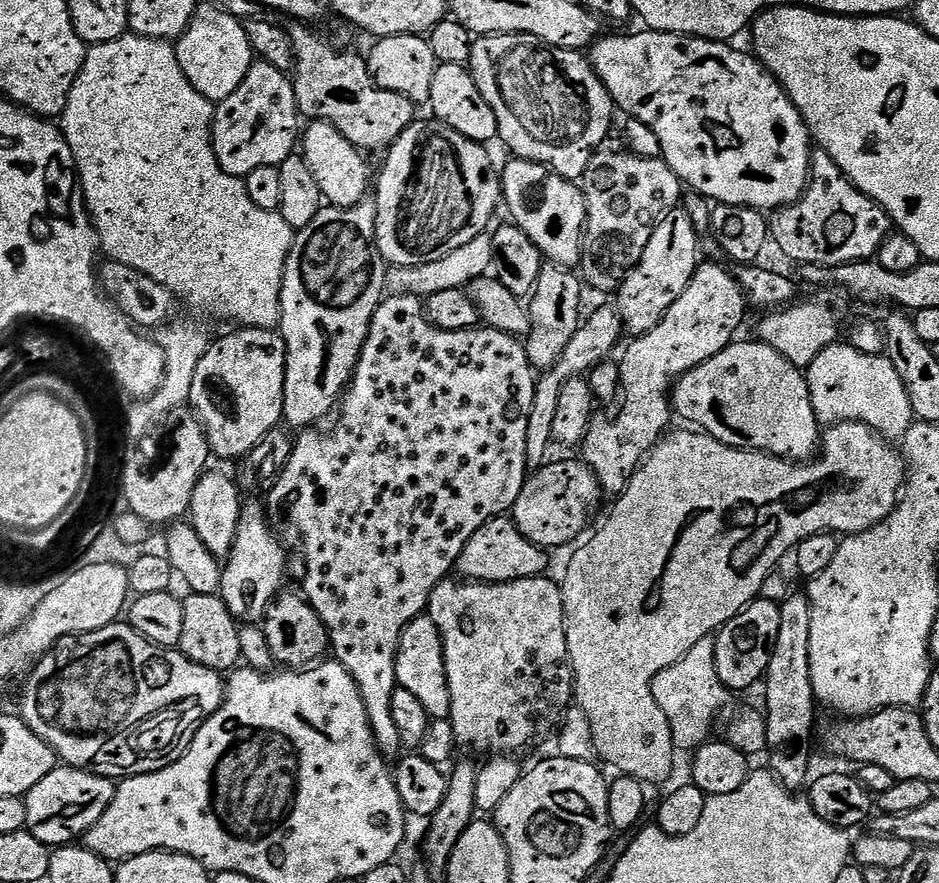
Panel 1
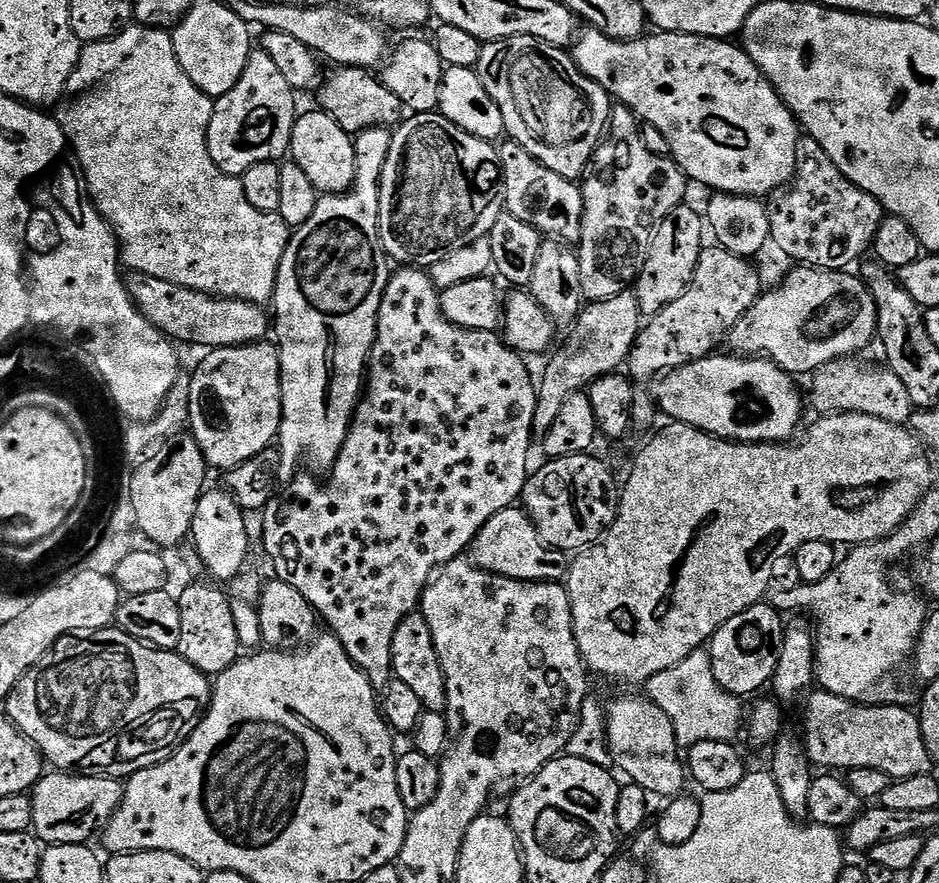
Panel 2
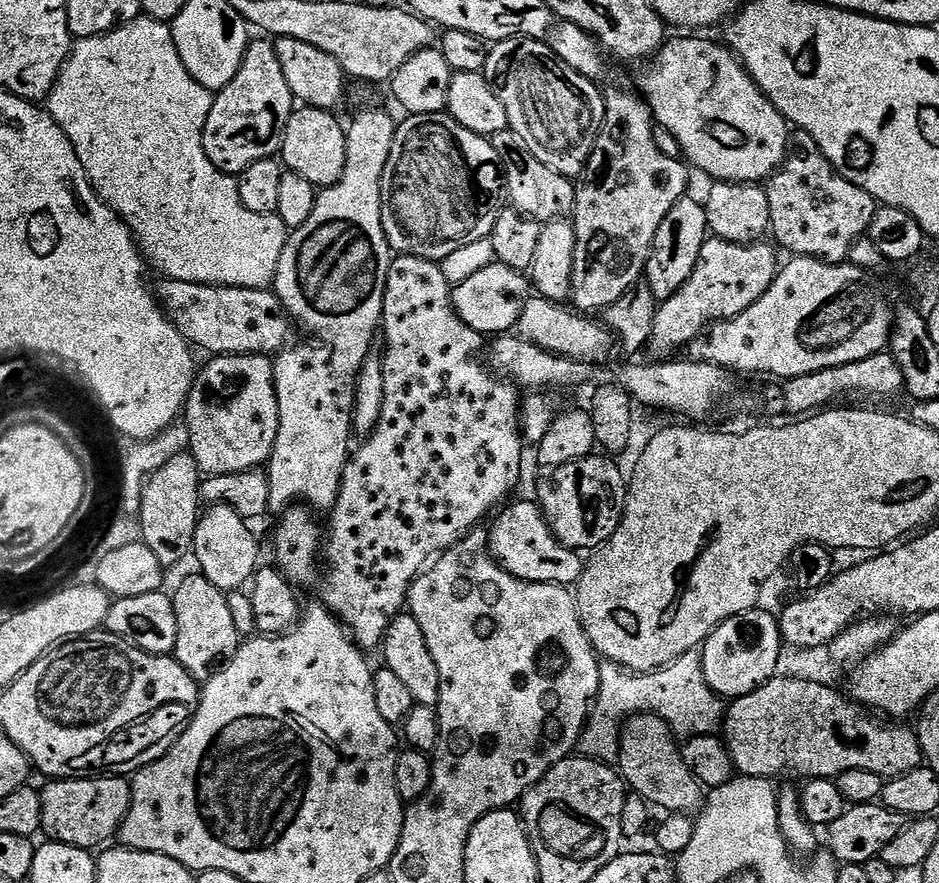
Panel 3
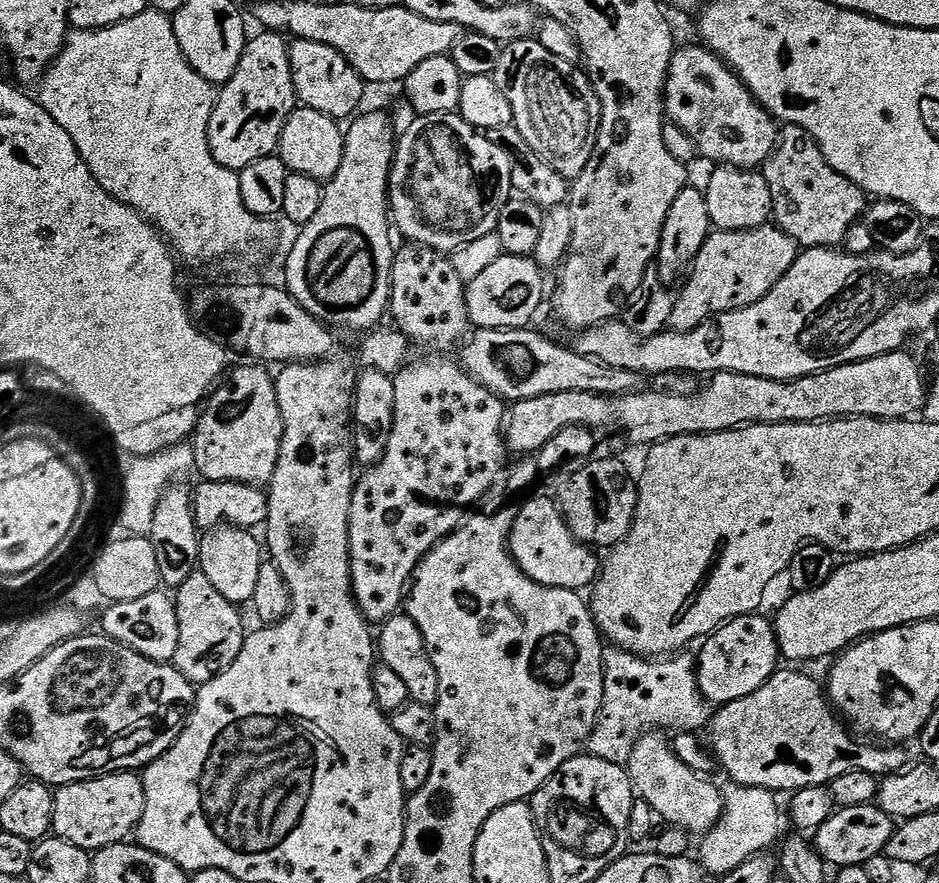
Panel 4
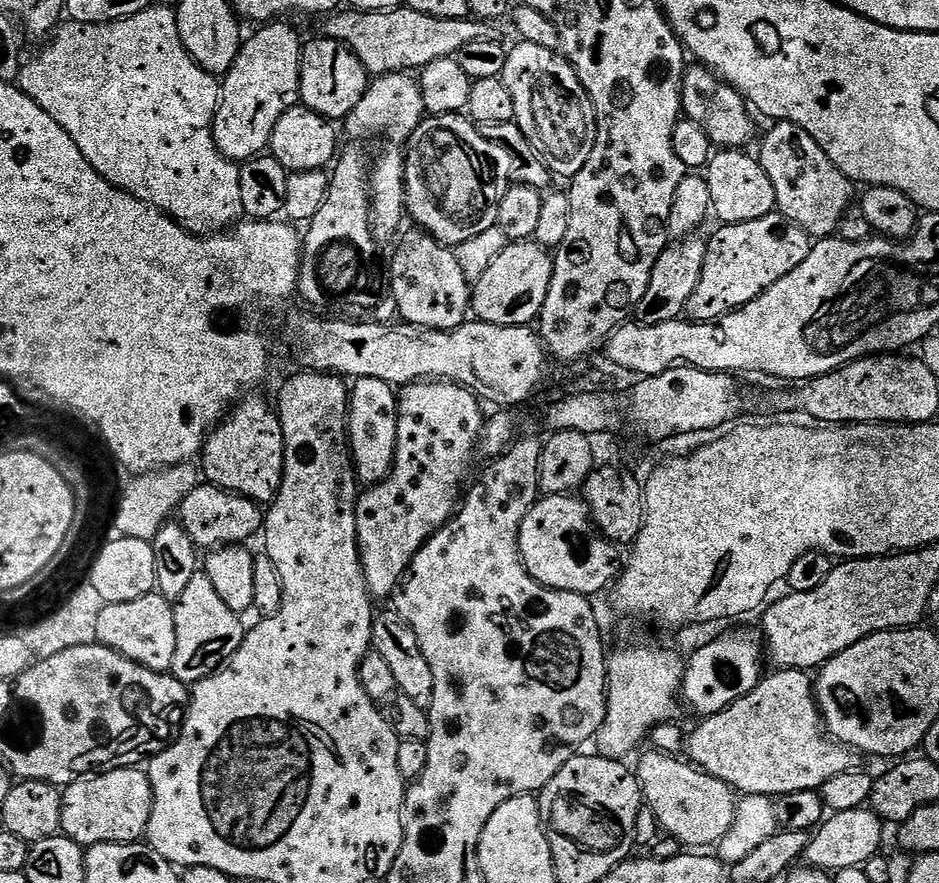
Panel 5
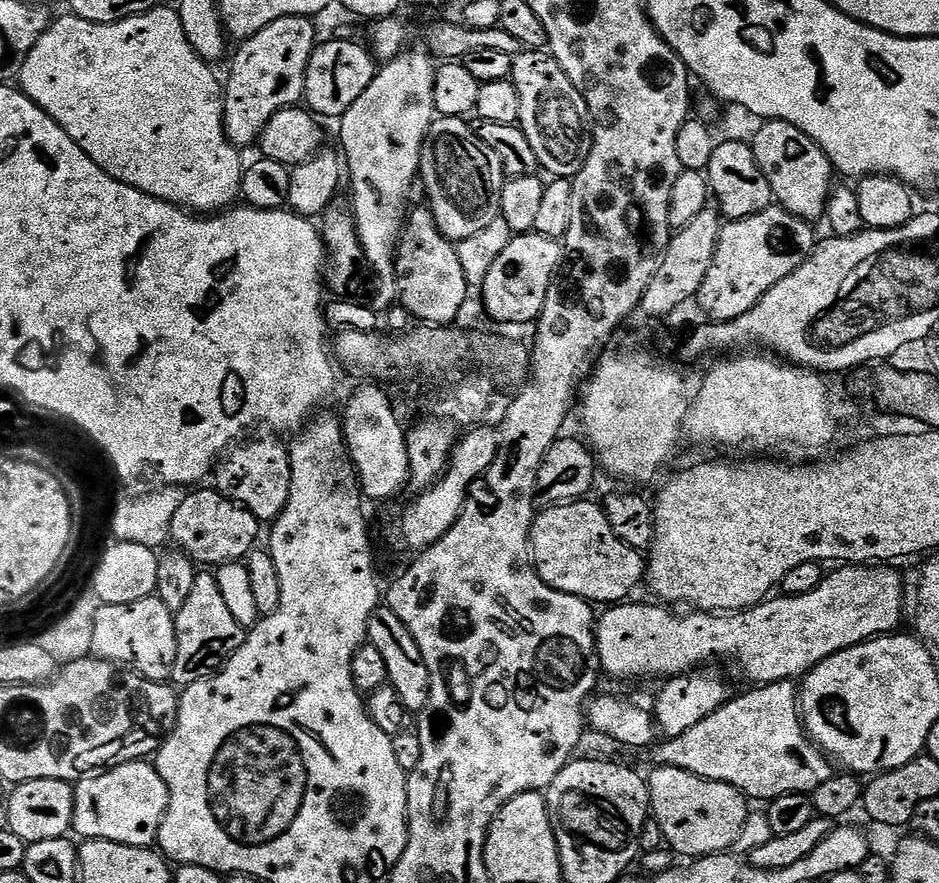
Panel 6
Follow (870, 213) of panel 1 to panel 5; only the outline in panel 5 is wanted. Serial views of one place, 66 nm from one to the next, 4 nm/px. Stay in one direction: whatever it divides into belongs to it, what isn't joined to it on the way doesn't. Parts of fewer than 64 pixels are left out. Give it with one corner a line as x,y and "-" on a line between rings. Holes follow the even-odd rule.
778,120
771,127
760,144
758,159
762,170
766,170
766,178
770,178
774,185
776,211
794,222
794,226
802,229
809,238
831,237
839,229
848,208
854,204
853,181
830,162
826,150
822,150
802,126

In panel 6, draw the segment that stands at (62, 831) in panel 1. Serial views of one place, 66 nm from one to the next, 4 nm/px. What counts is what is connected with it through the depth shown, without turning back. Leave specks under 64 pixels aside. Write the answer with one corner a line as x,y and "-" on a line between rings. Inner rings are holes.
147,759
131,760
91,776
85,776
75,785
74,818
72,832
80,835
81,841
105,840
135,848
152,848
160,839
160,823
168,808
168,791
158,774
155,763

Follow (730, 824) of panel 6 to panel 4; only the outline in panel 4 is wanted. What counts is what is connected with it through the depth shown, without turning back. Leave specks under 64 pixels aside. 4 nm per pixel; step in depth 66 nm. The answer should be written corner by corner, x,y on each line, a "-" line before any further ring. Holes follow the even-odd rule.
649,730
636,740
634,750
626,765
628,777
639,799
645,800
665,825
680,828
689,834
706,834
724,813
724,797
721,789
711,784
707,775
690,770
674,754
672,740
663,731

